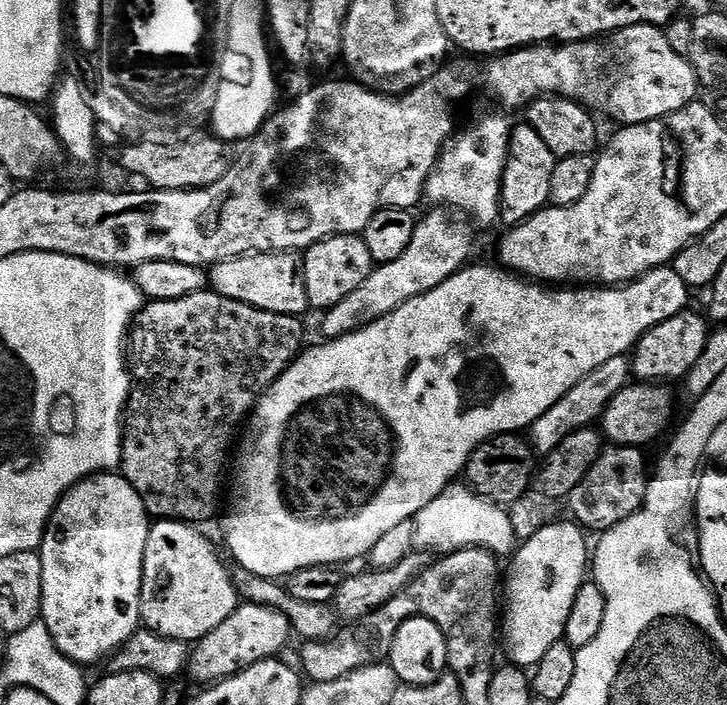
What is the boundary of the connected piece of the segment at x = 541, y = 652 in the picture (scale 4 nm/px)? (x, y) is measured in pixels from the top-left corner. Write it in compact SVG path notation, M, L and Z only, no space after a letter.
M575 522L564 523L546 526L538 530L534 538L523 541L511 557L512 565L506 568L506 579L502 584L502 652L518 668L535 669L536 664L542 662L542 658L550 651L550 646L564 640L574 598L578 598L578 590L586 582L586 573L590 568L590 544L584 541L585 529Z

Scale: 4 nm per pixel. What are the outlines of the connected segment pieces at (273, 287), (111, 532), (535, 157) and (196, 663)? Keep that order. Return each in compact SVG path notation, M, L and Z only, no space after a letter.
M254 252L246 256L235 256L232 260L218 262L210 268L210 288L220 296L246 302L258 310L270 310L274 314L303 317L304 311L309 311L310 308L306 298L304 266L301 257L296 252Z
M115 471L97 472L79 480L52 511L44 529L44 541L38 549L42 558L40 615L58 650L75 664L89 666L99 660L107 661L141 627L140 591L149 527L150 517L142 498L138 498L138 490Z
M521 122L513 127L508 140L508 161L500 183L500 211L505 225L515 226L529 220L549 203L550 177L554 174L557 159L550 146L538 138L538 130L534 130L531 124Z
M241 603L234 610L234 614L230 614L230 618L226 618L226 622L222 622L222 626L218 626L218 630L210 630L210 634L206 634L200 640L195 641L190 652L187 675L189 677L193 676L196 680L208 680L204 682L227 680L228 677L254 666L259 660L270 660L279 657L281 655L280 651L287 646L288 639L293 639L293 636L290 621L278 610L267 608L264 605Z

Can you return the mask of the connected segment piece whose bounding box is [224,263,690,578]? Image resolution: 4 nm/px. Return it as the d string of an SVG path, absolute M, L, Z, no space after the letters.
M474 264L461 268L434 290L418 298L410 298L410 302L398 306L398 310L370 322L364 328L345 336L325 339L325 344L317 348L305 347L295 362L257 400L243 429L244 441L241 444L239 441L234 456L236 473L230 476L232 505L224 520L227 555L232 555L239 567L260 576L287 578L298 570L314 566L345 566L351 560L360 560L363 556L365 559L378 538L384 537L392 527L415 518L459 477L456 476L459 472L461 475L467 469L468 459L479 444L491 436L520 434L531 429L532 423L542 418L542 414L546 414L546 410L550 410L550 406L561 400L573 386L582 382L590 370L602 366L602 362L610 362L610 358L631 353L650 329L689 307L690 289L670 266L655 268L653 272L623 286L545 286L540 282L529 282L500 266L491 268L488 264Z

